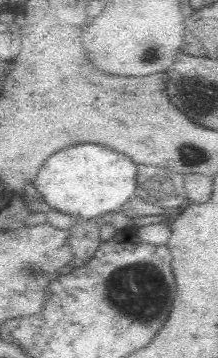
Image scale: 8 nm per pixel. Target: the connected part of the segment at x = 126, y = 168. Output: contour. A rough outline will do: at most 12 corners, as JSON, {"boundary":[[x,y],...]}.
{"boundary":[[105,145],[51,155],[40,200],[86,221],[136,195],[137,166]]}

